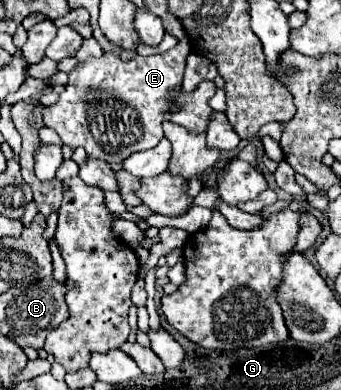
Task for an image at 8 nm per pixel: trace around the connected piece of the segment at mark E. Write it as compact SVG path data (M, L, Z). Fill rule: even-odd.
M187 38L179 40L175 48L161 52L161 54L151 54L151 56L135 56L131 60L121 60L117 54L103 54L101 58L89 58L81 64L77 64L69 72L69 80L65 84L65 90L59 94L59 100L53 106L43 108L43 124L53 128L61 142L71 146L71 148L85 148L85 152L93 158L101 158L105 162L123 162L129 154L149 150L157 146L163 138L161 124L165 116L181 126L185 126L193 134L203 134L209 124L209 114L213 112L207 106L207 100L215 94L215 84L213 82L201 82L197 92L181 92L175 88L181 88L183 82L183 70L185 70L185 58L191 52ZM179 104L179 112L163 112L167 106Z

